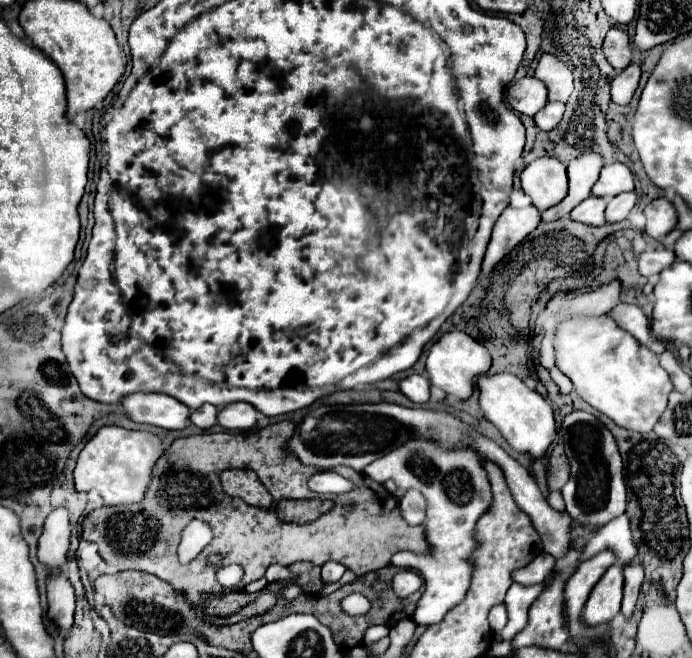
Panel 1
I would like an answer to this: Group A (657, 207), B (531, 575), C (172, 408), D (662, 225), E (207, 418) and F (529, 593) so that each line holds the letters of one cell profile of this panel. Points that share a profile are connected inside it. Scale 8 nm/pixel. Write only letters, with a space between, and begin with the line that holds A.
A D
B
C
E
F

